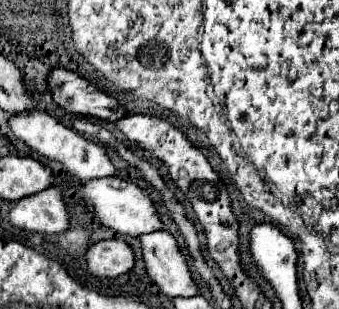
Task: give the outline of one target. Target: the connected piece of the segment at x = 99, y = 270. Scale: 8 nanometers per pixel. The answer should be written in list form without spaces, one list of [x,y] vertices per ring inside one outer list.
[[[122,239],[100,241],[86,253],[88,271],[96,277],[118,277],[132,271],[136,259],[132,247]]]

